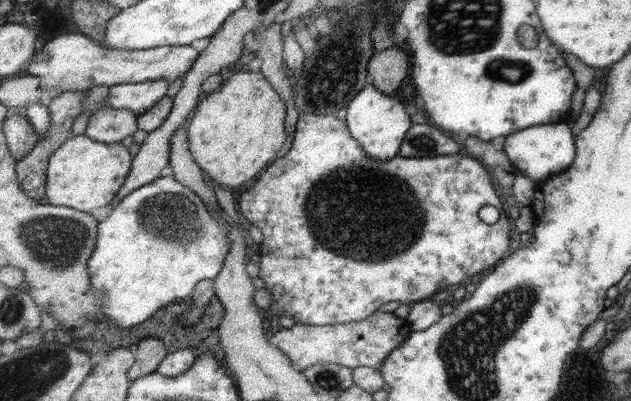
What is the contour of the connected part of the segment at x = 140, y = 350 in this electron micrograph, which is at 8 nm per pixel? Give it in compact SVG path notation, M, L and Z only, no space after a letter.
M145 338L143 342L137 342L137 344L136 359L128 372L131 382L135 382L135 378L141 378L141 376L156 372L159 362L161 362L168 353L161 340Z

